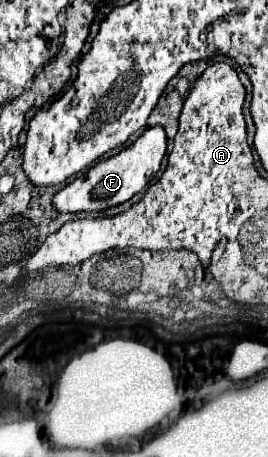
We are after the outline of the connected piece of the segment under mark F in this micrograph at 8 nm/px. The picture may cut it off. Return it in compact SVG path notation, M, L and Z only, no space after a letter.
M162 125L148 127L136 141L134 145L126 147L118 155L96 163L88 173L76 177L72 183L68 183L62 191L54 195L54 207L60 213L94 213L94 211L104 211L114 205L122 205L128 199L132 199L136 193L140 193L150 179L158 173L160 163L166 155L168 147L168 137Z

